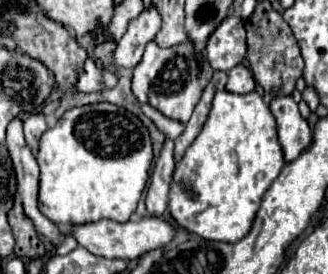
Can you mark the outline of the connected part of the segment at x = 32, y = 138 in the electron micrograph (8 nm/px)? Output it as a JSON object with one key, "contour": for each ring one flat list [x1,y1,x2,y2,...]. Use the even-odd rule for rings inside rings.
{"contour":[[39,113,39,115,29,115,25,121,25,141,27,145,31,147,33,153,37,153,37,145,39,145,39,137,45,133,47,125,45,125,45,117]]}

